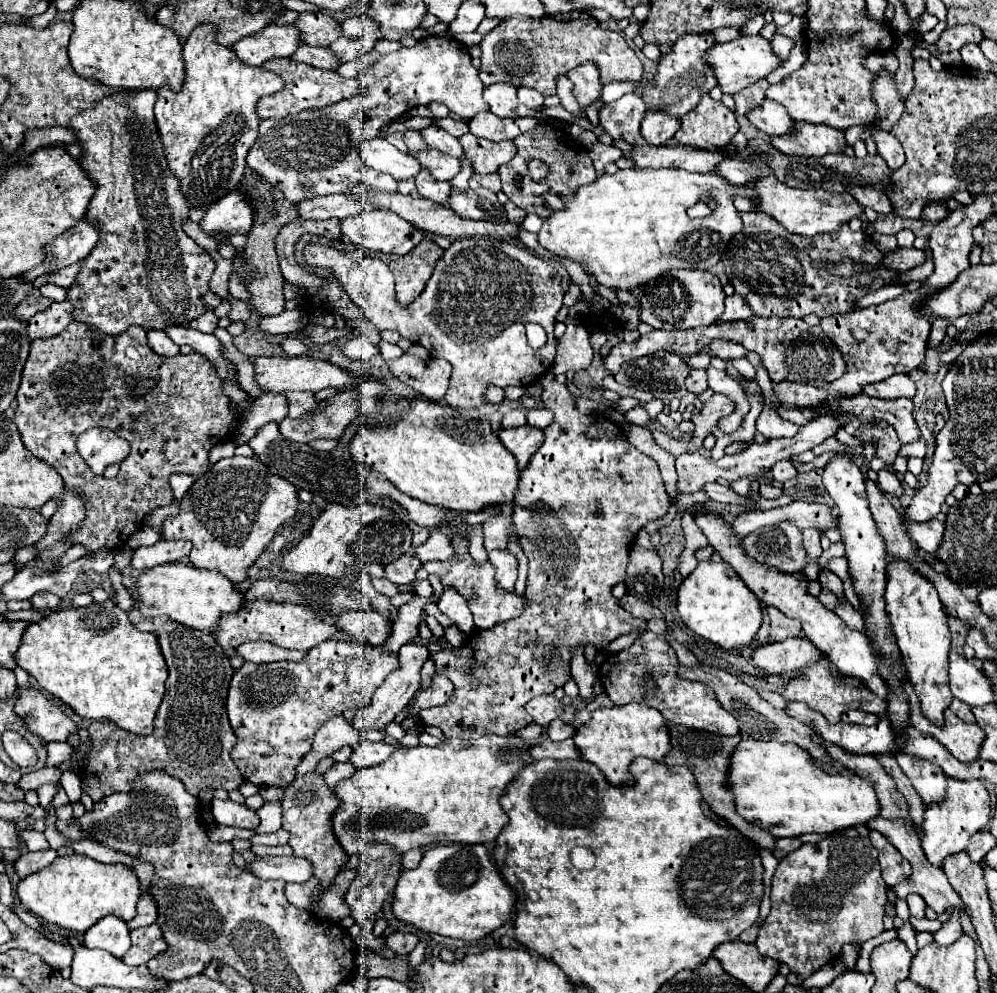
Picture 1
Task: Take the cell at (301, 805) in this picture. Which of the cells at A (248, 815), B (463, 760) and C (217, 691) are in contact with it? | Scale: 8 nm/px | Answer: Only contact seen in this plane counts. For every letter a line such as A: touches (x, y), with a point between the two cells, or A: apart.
A: apart
B: touches (332, 822)
C: apart

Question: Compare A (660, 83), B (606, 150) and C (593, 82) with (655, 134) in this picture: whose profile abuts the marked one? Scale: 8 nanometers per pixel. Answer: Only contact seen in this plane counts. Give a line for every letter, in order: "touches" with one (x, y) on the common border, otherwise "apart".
A: touches (664, 112)
B: apart
C: apart

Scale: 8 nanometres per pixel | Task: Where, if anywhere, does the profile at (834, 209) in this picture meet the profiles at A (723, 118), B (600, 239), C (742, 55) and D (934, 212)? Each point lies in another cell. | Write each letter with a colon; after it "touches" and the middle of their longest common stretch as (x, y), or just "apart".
A: apart
B: touches (755, 190)
C: apart
D: apart

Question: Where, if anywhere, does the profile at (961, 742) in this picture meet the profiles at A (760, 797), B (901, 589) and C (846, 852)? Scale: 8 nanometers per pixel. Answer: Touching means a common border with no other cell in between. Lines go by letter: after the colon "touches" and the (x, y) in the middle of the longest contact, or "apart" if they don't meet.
A: apart
B: touches (922, 708)
C: apart

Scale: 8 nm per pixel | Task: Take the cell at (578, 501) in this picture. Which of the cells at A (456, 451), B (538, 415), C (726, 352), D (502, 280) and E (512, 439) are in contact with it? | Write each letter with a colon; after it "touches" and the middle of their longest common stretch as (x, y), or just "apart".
A: touches (517, 489)
B: touches (553, 416)
C: apart
D: touches (544, 374)
E: touches (535, 451)

